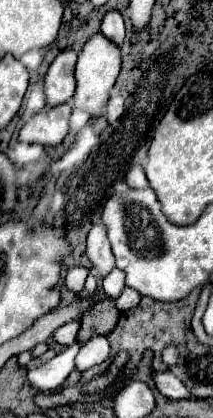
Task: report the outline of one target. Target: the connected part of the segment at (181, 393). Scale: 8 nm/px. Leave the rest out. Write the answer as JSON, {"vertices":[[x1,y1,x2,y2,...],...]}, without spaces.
{"vertices":[[164,371,164,373,154,373,154,381,156,381,156,387,162,395,170,397,170,399,196,399,188,387,178,379,174,377,170,371]]}

